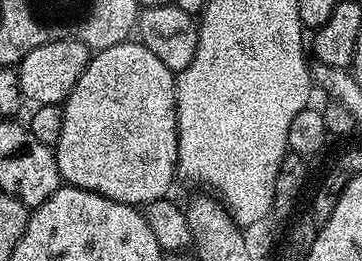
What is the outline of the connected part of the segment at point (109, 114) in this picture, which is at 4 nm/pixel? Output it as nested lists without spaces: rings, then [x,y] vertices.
[[[128,39],[121,42],[120,45],[98,50],[92,56],[91,62],[85,67],[81,79],[77,79],[77,87],[73,87],[73,91],[62,104],[65,123],[61,126],[61,139],[57,139],[57,143],[53,146],[60,178],[70,188],[93,191],[97,195],[108,197],[117,203],[125,203],[126,205],[146,207],[153,201],[164,200],[170,194],[167,192],[170,191],[171,184],[177,181],[177,139],[179,132],[177,131],[177,111],[175,110],[175,78],[176,74],[169,67],[165,67],[153,55],[152,51],[147,50],[138,40]]]

